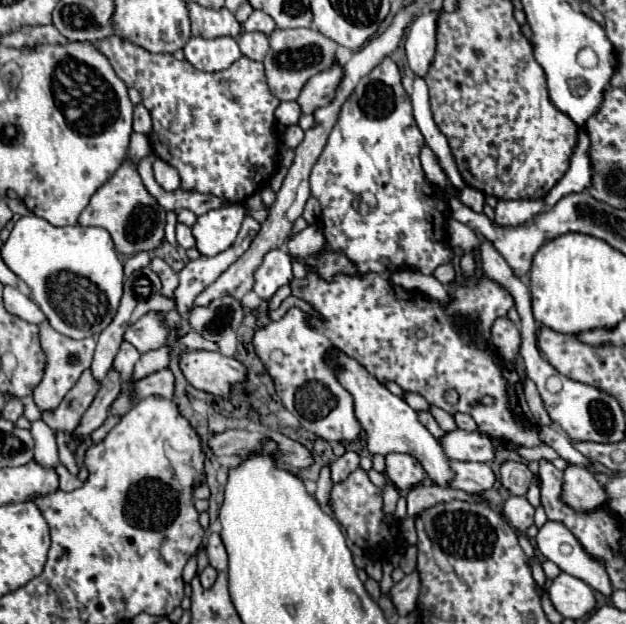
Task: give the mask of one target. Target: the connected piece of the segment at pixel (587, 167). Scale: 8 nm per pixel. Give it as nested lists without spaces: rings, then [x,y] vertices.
[[[579,128],[577,130],[577,144],[573,148],[569,170],[553,186],[553,190],[545,196],[547,206],[553,206],[559,198],[563,198],[563,194],[587,190],[587,186],[591,186],[591,164],[589,164],[589,158],[587,158],[587,146],[589,146],[589,138],[587,138],[585,130]]]

